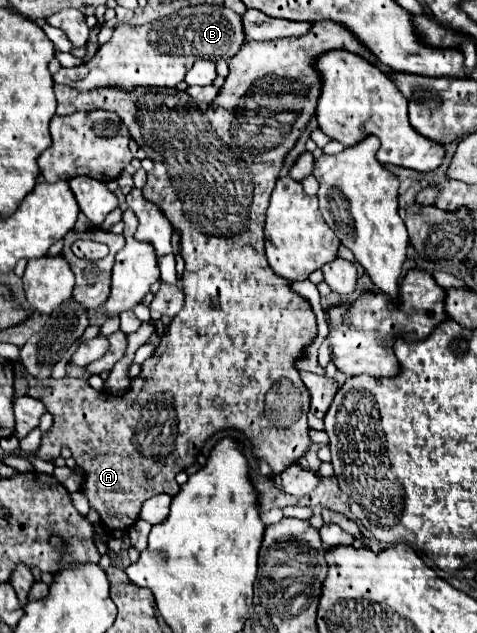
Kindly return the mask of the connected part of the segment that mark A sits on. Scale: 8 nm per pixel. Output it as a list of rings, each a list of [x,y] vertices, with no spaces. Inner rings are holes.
[[[318,21],[306,37],[248,41],[246,45],[242,45],[238,55],[228,61],[230,75],[226,77],[220,95],[214,99],[214,103],[218,105],[216,111],[204,111],[198,107],[180,111],[168,109],[164,99],[166,95],[158,87],[134,91],[122,91],[118,87],[98,87],[80,93],[66,85],[54,85],[58,115],[104,109],[114,111],[122,119],[122,123],[128,125],[132,139],[154,161],[154,169],[148,173],[148,181],[142,193],[148,201],[156,203],[166,213],[172,227],[180,229],[180,253],[186,261],[186,271],[182,275],[182,287],[186,295],[184,309],[172,319],[158,349],[150,359],[142,363],[140,377],[132,381],[130,391],[126,391],[122,397],[98,393],[84,379],[34,379],[26,373],[24,367],[16,365],[16,375],[26,379],[28,383],[28,395],[44,401],[48,413],[52,413],[54,417],[54,427],[50,433],[42,435],[42,447],[36,457],[44,461],[54,461],[60,453],[60,447],[70,447],[74,461],[84,471],[82,493],[86,495],[90,507],[98,511],[100,521],[108,531],[128,531],[128,527],[138,521],[142,503],[152,495],[168,493],[170,497],[174,497],[180,491],[180,485],[174,481],[176,473],[190,467],[196,461],[204,443],[222,429],[242,431],[252,443],[254,457],[266,461],[272,475],[282,473],[286,467],[296,463],[312,445],[306,421],[310,409],[310,393],[302,383],[300,371],[294,363],[304,355],[306,347],[314,341],[318,333],[316,317],[308,301],[296,295],[290,289],[290,283],[270,269],[264,255],[262,229],[264,215],[270,203],[270,193],[274,189],[280,169],[284,167],[284,159],[316,113],[318,97],[322,91],[322,77],[314,69],[314,59],[334,49],[358,53],[372,65],[378,65],[384,73],[392,73],[392,69],[382,65],[342,23]],[[262,85],[274,85],[274,95],[270,95],[270,91],[266,93]],[[278,87],[302,87],[302,97],[290,93],[290,89],[282,89],[284,95],[278,95]],[[226,107],[260,109],[242,111],[232,117]],[[284,107],[298,107],[298,113],[284,111]],[[238,161],[246,161],[246,165],[252,167],[254,173],[214,175],[214,171],[220,171],[220,163],[224,169],[224,165],[234,165]],[[214,297],[218,301],[218,307],[212,305]],[[268,391],[274,393],[270,395],[274,403],[266,403]],[[172,415],[176,417],[178,433],[172,433]]]

